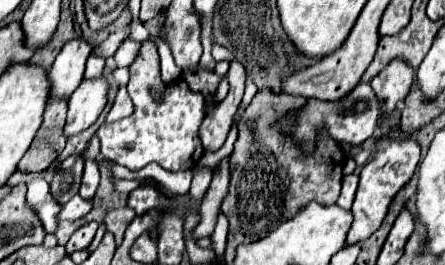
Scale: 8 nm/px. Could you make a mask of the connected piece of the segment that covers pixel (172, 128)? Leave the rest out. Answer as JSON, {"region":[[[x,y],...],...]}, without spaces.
{"region":[[[152,41],[142,43],[138,59],[130,65],[128,93],[134,103],[134,113],[126,119],[104,123],[98,129],[102,157],[128,167],[130,171],[138,171],[148,163],[158,163],[166,171],[196,167],[204,153],[198,137],[200,121],[204,119],[204,97],[202,93],[192,93],[184,79],[170,85],[162,83],[160,59]]]}

